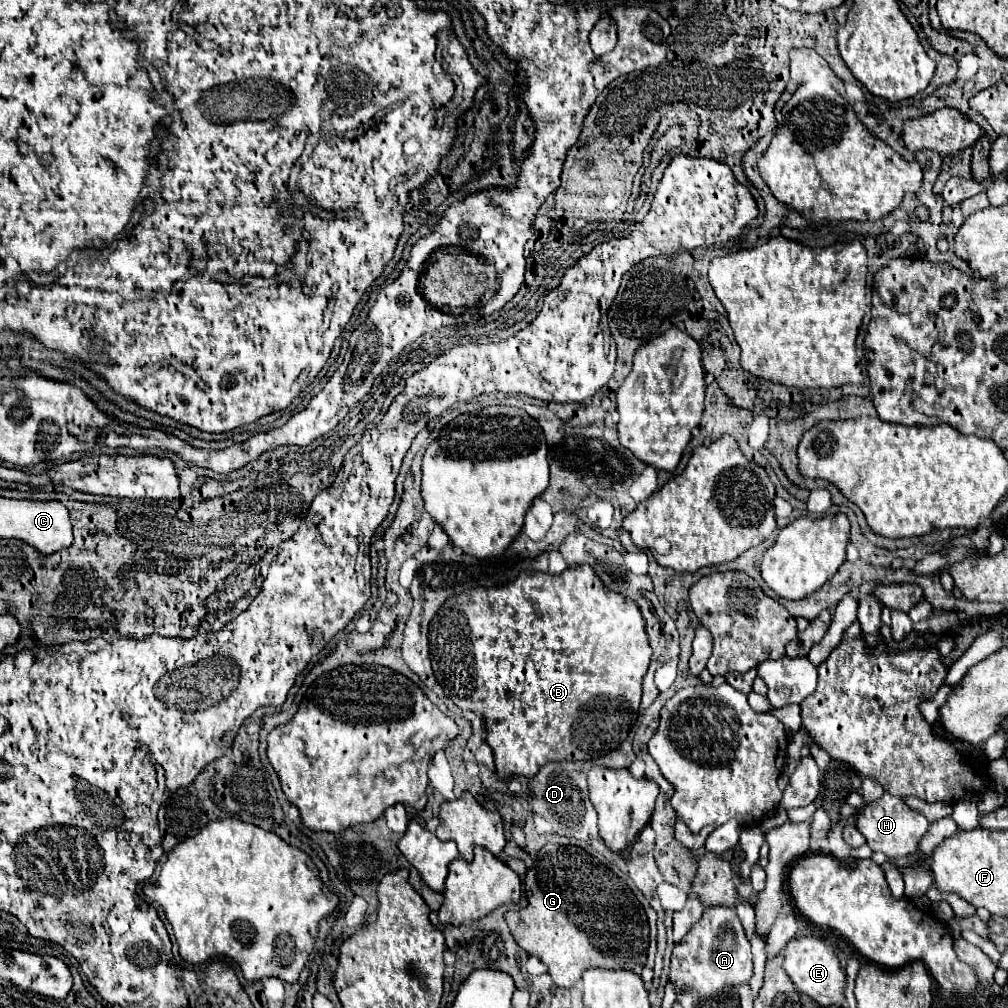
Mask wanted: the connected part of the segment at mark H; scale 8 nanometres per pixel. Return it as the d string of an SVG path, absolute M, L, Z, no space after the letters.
M885 793L883 799L879 799L877 803L865 805L863 811L859 811L855 825L867 839L871 851L881 851L889 859L899 859L915 853L923 833L927 831L927 819L921 813L907 807L901 797L893 797L889 793Z

